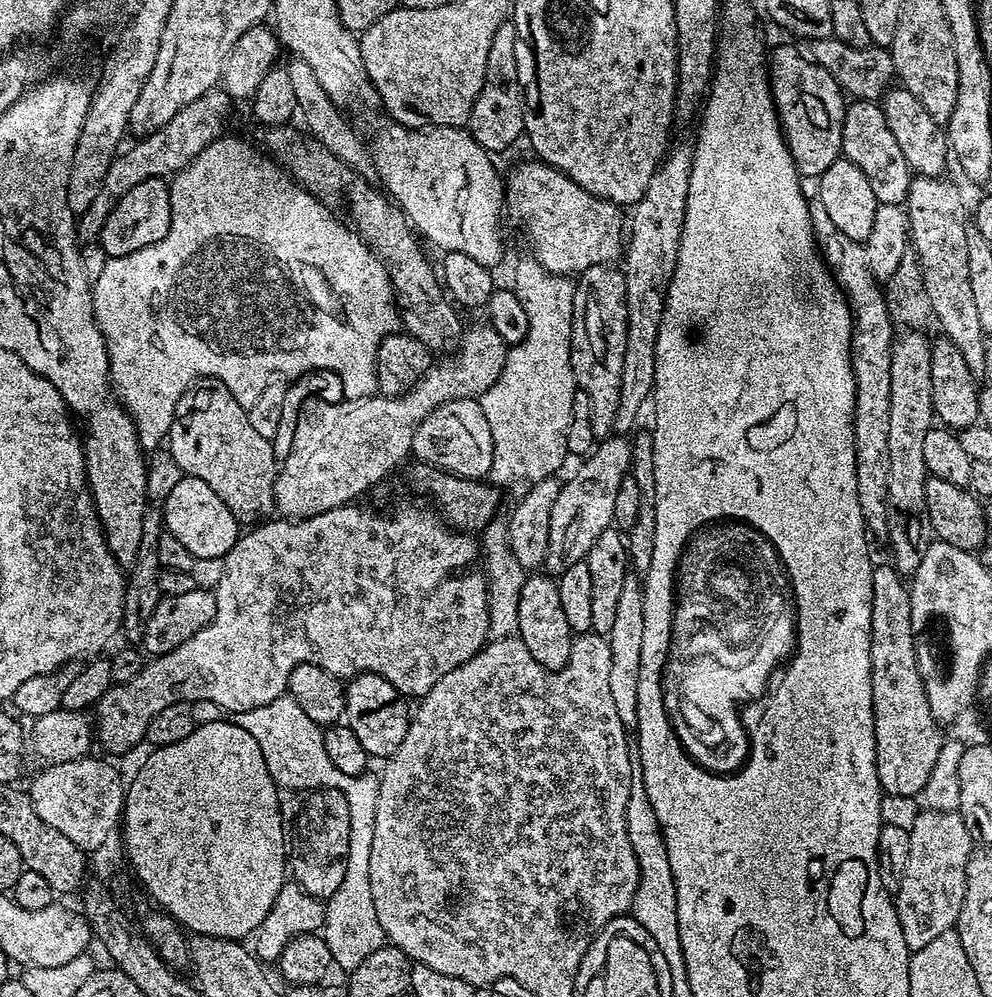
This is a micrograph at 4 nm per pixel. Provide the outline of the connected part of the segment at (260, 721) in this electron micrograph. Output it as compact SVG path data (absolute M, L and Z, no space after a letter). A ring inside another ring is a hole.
M282 695L266 706L258 706L249 712L233 712L232 723L242 726L258 746L262 746L262 758L270 770L277 789L337 788L350 806L350 850L348 851L348 878L326 902L322 935L330 946L332 963L337 969L345 968L351 974L374 950L385 947L386 937L378 922L378 914L371 909L374 898L370 894L370 850L374 846L374 810L378 806L379 783L375 779L347 776L330 762L326 754L321 725L306 715L306 710L290 695ZM348 908L364 908L364 912L351 912Z

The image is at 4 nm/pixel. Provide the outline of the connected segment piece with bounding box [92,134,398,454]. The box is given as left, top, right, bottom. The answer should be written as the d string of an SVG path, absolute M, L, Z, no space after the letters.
M231 134L210 142L198 158L187 164L182 171L171 177L168 185L170 194L170 230L162 242L146 246L134 254L113 256L102 266L101 276L94 281L92 305L96 324L108 347L108 374L114 395L125 412L136 421L136 436L141 449L151 454L168 438L172 417L184 393L201 378L222 382L234 394L243 408L254 406L258 394L273 378L299 378L305 372L330 370L340 379L340 388L347 399L373 395L376 387L376 355L381 339L395 333L398 328L398 308L394 303L392 282L385 263L365 244L360 236L345 221L336 220L337 213L322 201L300 187L284 168L271 159L260 160L260 156L244 140L235 140Z

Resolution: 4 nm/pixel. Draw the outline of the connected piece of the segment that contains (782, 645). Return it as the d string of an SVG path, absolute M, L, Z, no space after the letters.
M748 520L748 540L736 540L736 552L732 552L732 548L704 548L700 540L693 540L692 537L688 539L683 552L680 553L680 563L676 569L674 596L678 603L672 614L672 650L664 667L664 705L668 711L668 721L676 731L676 737L679 738L684 751L701 768L717 774L735 773L743 768L750 747L748 732L742 719L742 706L764 695L774 676L768 671L768 664L779 665L785 658L791 657L796 647L796 607L800 604L800 596L796 596L796 580L792 580L792 568L788 568L788 560L784 560L780 544L776 544L776 540L772 540L772 536L768 536L768 532L764 532L764 528L756 524L756 520Z

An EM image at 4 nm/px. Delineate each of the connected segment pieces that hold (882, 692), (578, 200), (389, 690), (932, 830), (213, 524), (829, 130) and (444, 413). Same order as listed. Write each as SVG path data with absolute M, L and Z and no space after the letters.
M877 563L872 569L872 605L870 606L870 674L872 675L872 709L874 710L874 742L878 782L887 794L919 797L930 769L938 758L946 739L945 729L934 718L926 698L924 683L918 672L916 643L910 626L910 594L905 577L891 563Z
M536 158L506 176L506 212L524 231L534 259L557 276L568 278L590 266L612 264L626 248L626 216L620 213L621 205L582 190L578 182Z
M363 672L361 676L353 676L347 681L344 690L344 720L348 728L354 730L354 738L358 738L358 742L366 749L369 757L387 758L393 756L398 750L398 746L402 746L402 742L406 738L406 730L410 719L410 704L405 697L401 696L398 689L390 686L390 682L386 682L386 678L382 678L373 672Z
M922 810L908 833L910 862L906 862L900 887L895 889L894 903L906 946L913 953L934 942L938 934L955 929L966 894L966 866L974 851L974 841L959 812Z
M181 475L179 479L162 503L165 529L178 538L178 542L182 542L197 561L223 561L242 535L240 521L234 518L230 506L226 506L226 502L222 502L222 498L202 482L202 478Z
M794 43L780 44L770 52L770 87L772 101L776 103L776 114L780 117L780 130L784 133L784 141L792 155L794 166L799 170L801 177L819 178L835 160L841 159L842 153L842 122L846 107L846 93L814 62L810 62L800 54L800 49Z
M479 399L451 400L438 406L438 410L431 412L422 422L422 426L418 426L418 430L414 434L411 455L417 456L424 466L452 472L455 476L461 476L467 480L484 480L492 470L494 438L490 438L490 426L486 423L486 414L482 414Z

